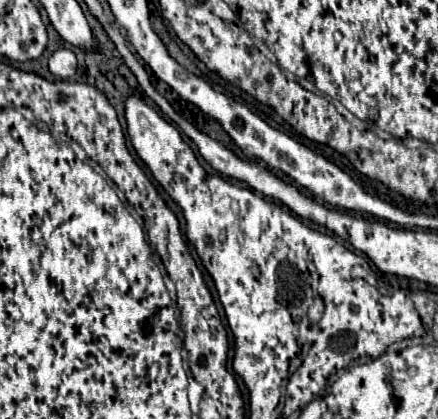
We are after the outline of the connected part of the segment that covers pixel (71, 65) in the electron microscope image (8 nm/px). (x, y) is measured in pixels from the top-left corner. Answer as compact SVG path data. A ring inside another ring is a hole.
M58 49L48 61L48 69L58 79L68 79L76 73L76 57L70 49Z

